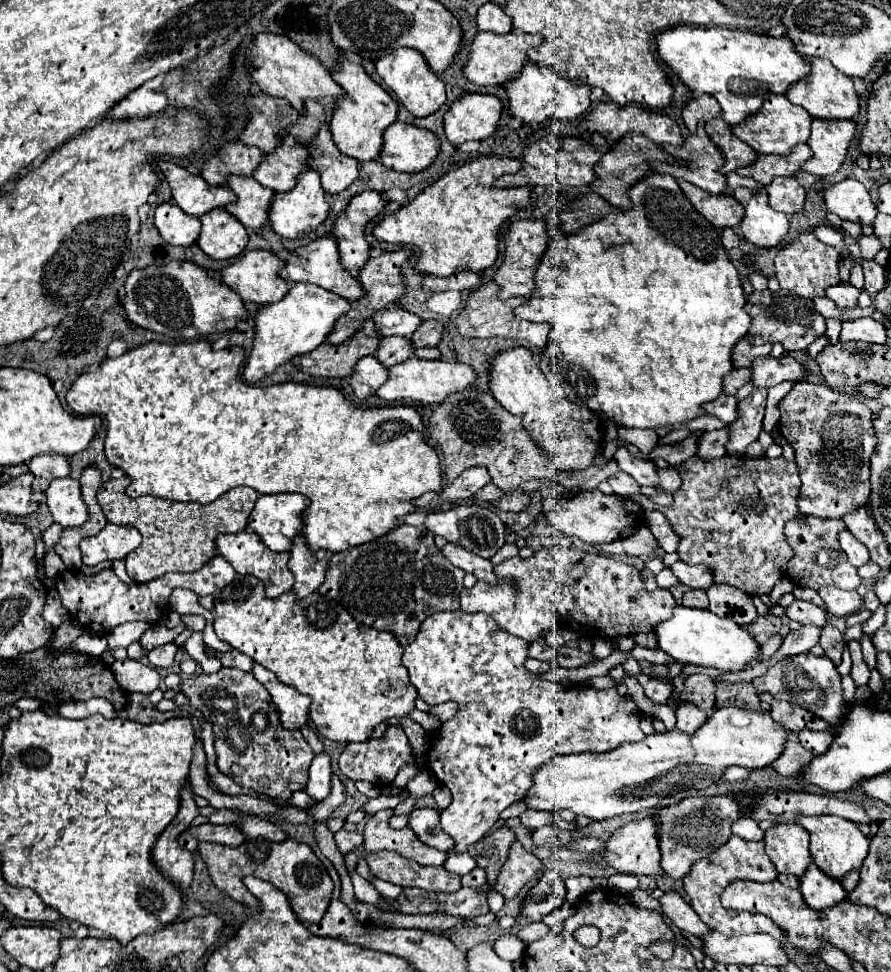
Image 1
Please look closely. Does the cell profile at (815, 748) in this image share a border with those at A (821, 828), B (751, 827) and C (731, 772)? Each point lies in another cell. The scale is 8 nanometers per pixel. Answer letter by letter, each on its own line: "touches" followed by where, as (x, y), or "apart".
A: apart
B: apart
C: apart

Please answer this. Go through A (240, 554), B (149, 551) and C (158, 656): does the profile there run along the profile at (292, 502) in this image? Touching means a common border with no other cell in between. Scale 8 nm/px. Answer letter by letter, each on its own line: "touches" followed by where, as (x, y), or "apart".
A: touches (265, 543)
B: touches (251, 510)
C: apart

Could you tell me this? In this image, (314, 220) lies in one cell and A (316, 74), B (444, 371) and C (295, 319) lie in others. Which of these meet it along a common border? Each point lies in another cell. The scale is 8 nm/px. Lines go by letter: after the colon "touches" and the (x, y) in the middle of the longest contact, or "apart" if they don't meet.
A: apart
B: apart
C: apart

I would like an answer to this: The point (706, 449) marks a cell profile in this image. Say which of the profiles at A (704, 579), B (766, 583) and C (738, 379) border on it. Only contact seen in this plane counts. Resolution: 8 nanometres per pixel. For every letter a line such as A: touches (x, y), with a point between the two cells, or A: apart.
A: apart
B: touches (710, 459)
C: apart

